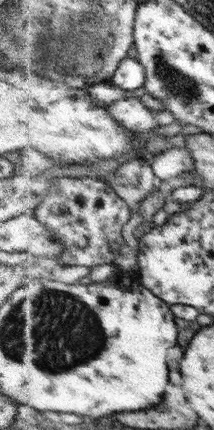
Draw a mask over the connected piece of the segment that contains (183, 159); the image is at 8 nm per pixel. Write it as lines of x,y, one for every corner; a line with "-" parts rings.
184,146
166,149
154,156
150,161
150,165
156,176
156,181
168,181
174,176
182,177
184,173
196,174
197,172
194,158
190,156
190,152

